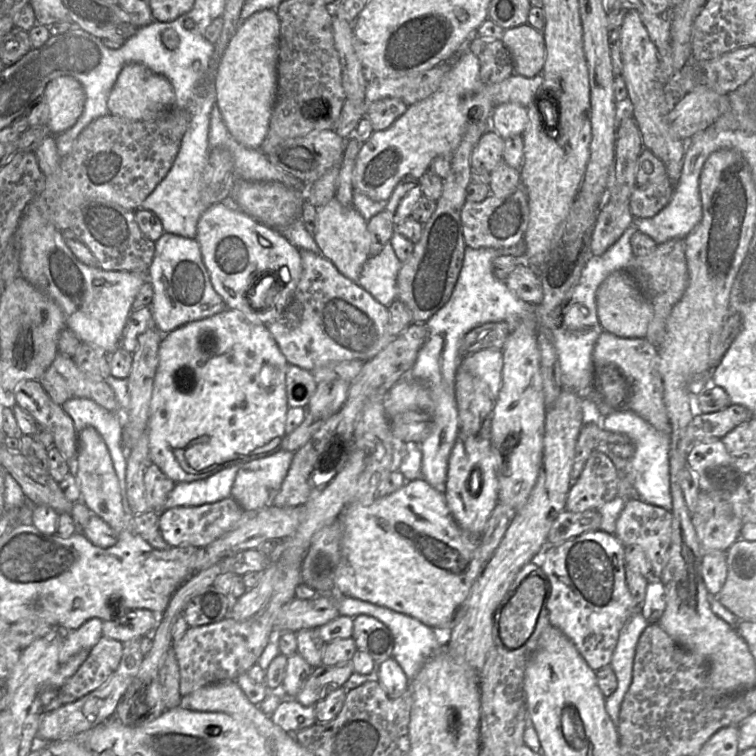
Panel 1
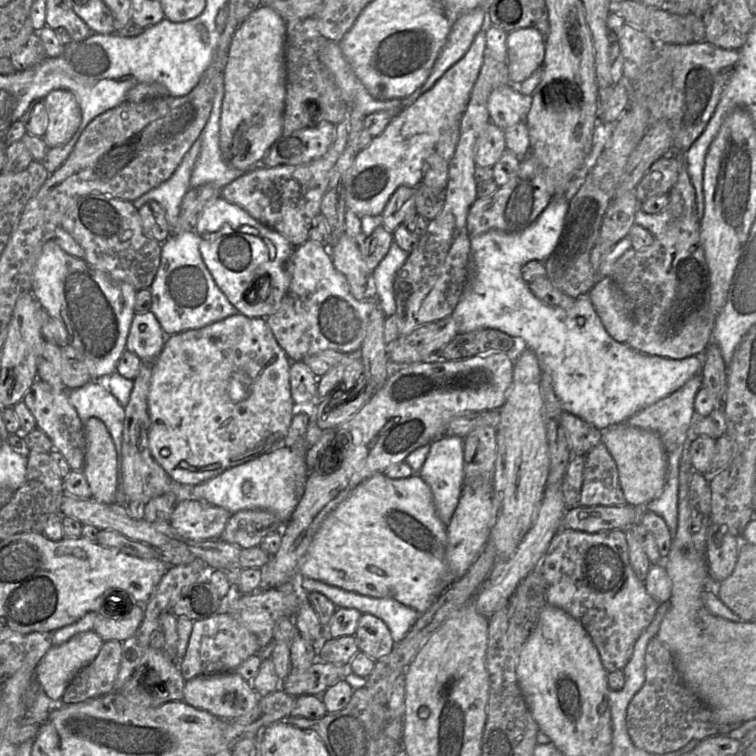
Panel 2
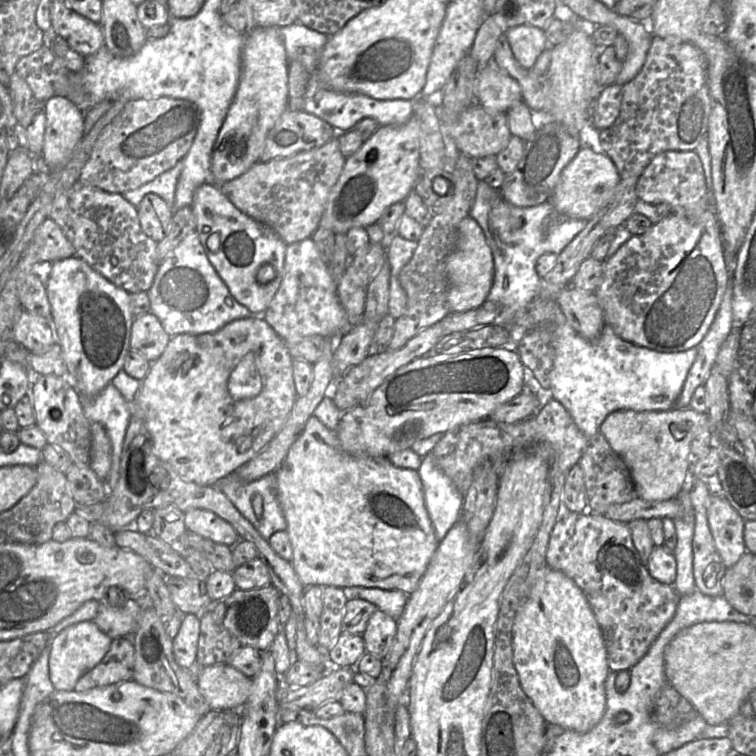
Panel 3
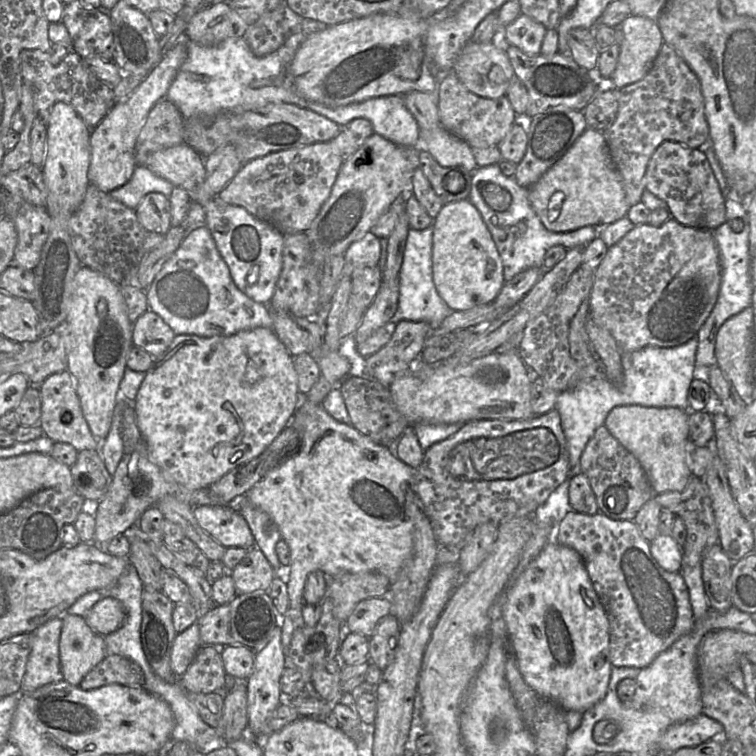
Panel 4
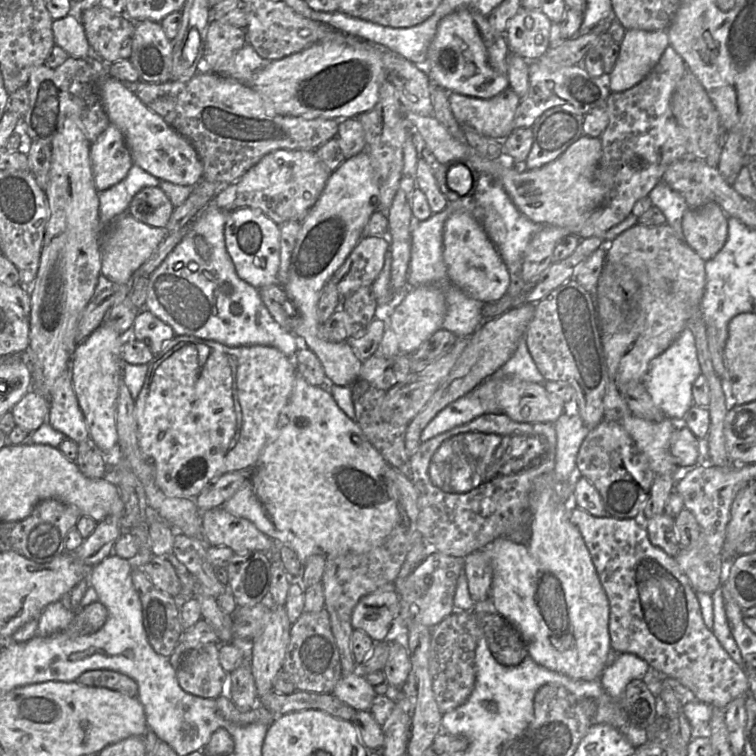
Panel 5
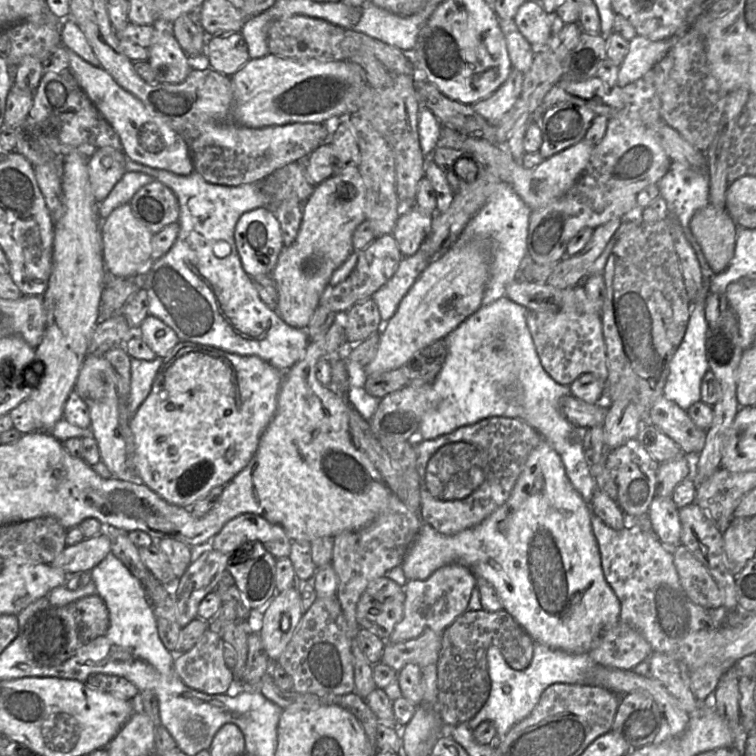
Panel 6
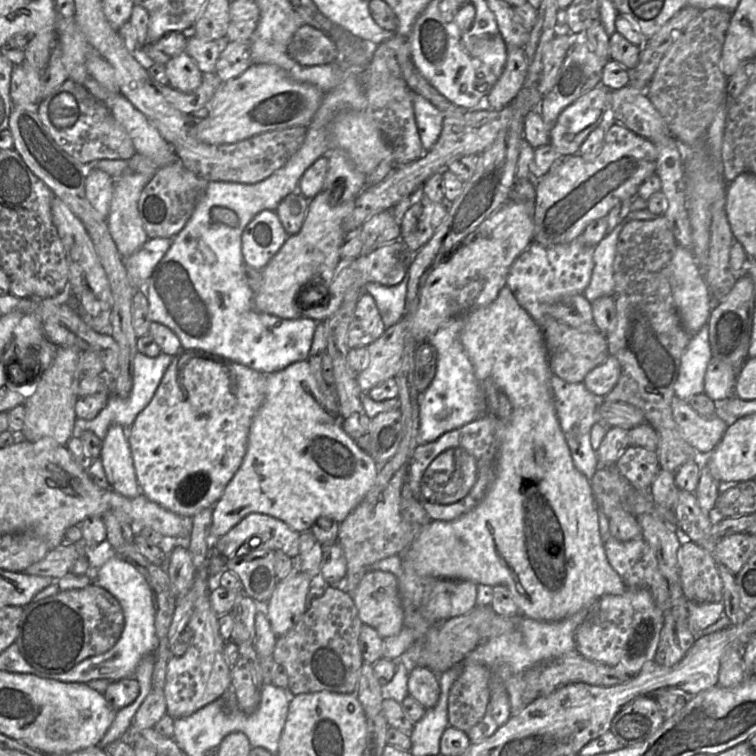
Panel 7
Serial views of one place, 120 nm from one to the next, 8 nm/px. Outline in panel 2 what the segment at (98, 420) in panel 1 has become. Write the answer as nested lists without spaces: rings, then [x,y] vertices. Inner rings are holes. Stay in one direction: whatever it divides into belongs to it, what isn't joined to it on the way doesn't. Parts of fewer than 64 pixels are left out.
[[[91,381],[82,387],[68,390],[68,399],[83,424],[89,418],[96,417],[106,425],[116,448],[117,479],[118,471],[122,477],[122,436],[125,408],[111,394],[103,381]]]

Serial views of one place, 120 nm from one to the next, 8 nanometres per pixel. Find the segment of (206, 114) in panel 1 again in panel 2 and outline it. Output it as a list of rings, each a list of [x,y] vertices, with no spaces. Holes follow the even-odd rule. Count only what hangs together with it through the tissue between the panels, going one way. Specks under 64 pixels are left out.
[[[199,136],[168,180],[132,202],[139,210],[145,203],[151,200],[157,201],[165,211],[165,218],[171,232],[175,230],[178,222],[182,200],[186,193],[191,189],[190,178],[199,156],[200,148],[201,138]]]

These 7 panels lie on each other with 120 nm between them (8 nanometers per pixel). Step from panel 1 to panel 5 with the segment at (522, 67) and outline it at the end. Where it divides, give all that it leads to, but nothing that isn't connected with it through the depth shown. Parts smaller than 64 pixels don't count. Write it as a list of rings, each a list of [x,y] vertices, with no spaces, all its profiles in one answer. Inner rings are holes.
[[[522,8],[505,32],[510,52],[528,61],[538,60],[549,49],[551,23],[541,10]]]

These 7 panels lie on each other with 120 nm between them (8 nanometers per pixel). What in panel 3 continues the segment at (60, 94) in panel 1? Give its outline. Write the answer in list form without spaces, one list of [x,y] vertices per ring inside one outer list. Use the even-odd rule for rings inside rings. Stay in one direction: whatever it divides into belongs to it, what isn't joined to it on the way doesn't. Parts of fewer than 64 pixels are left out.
[[[63,96],[45,103],[45,135],[41,155],[52,170],[64,165],[83,136],[84,114]]]

